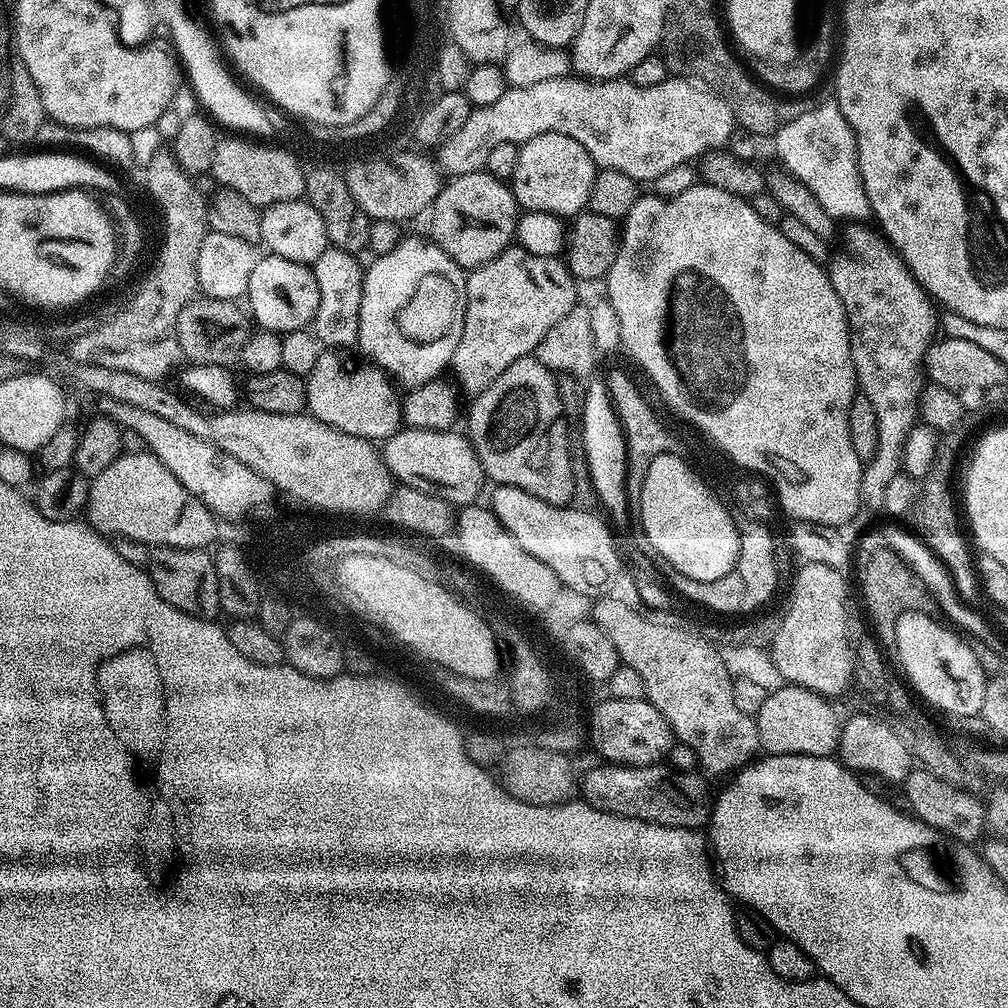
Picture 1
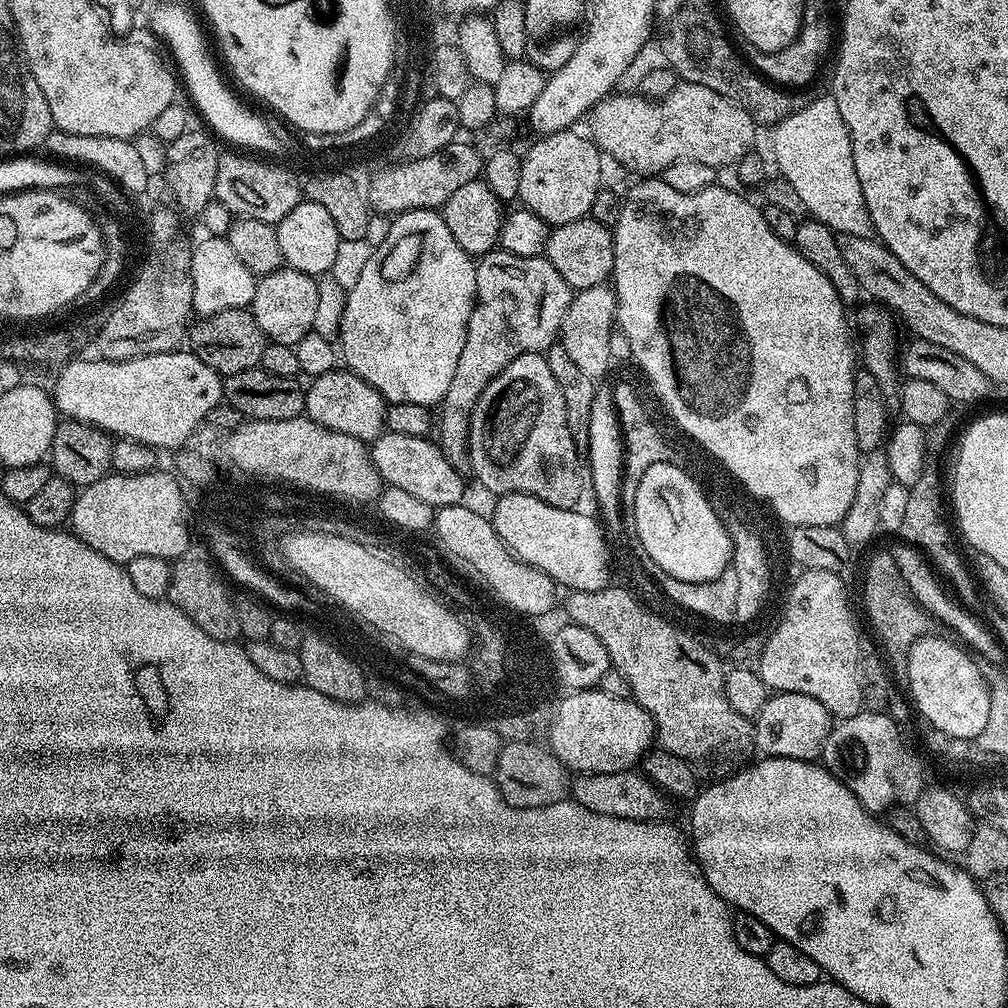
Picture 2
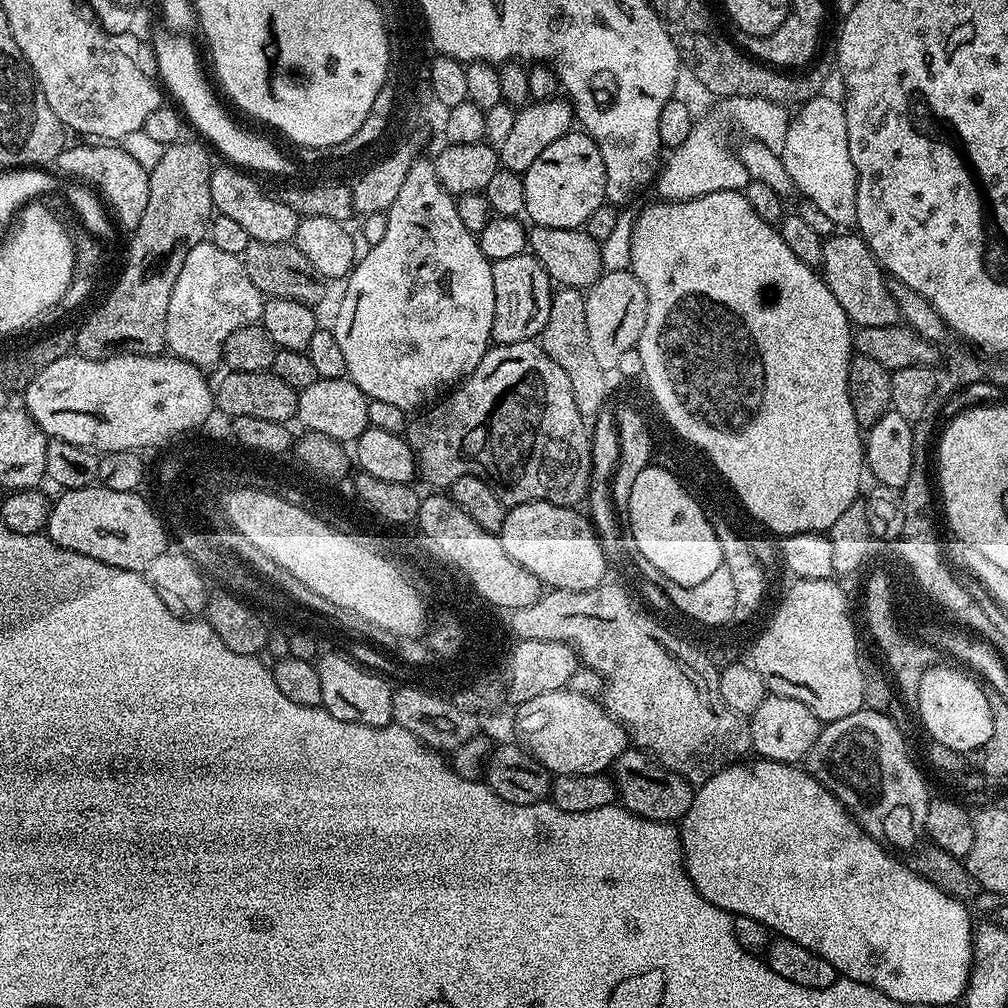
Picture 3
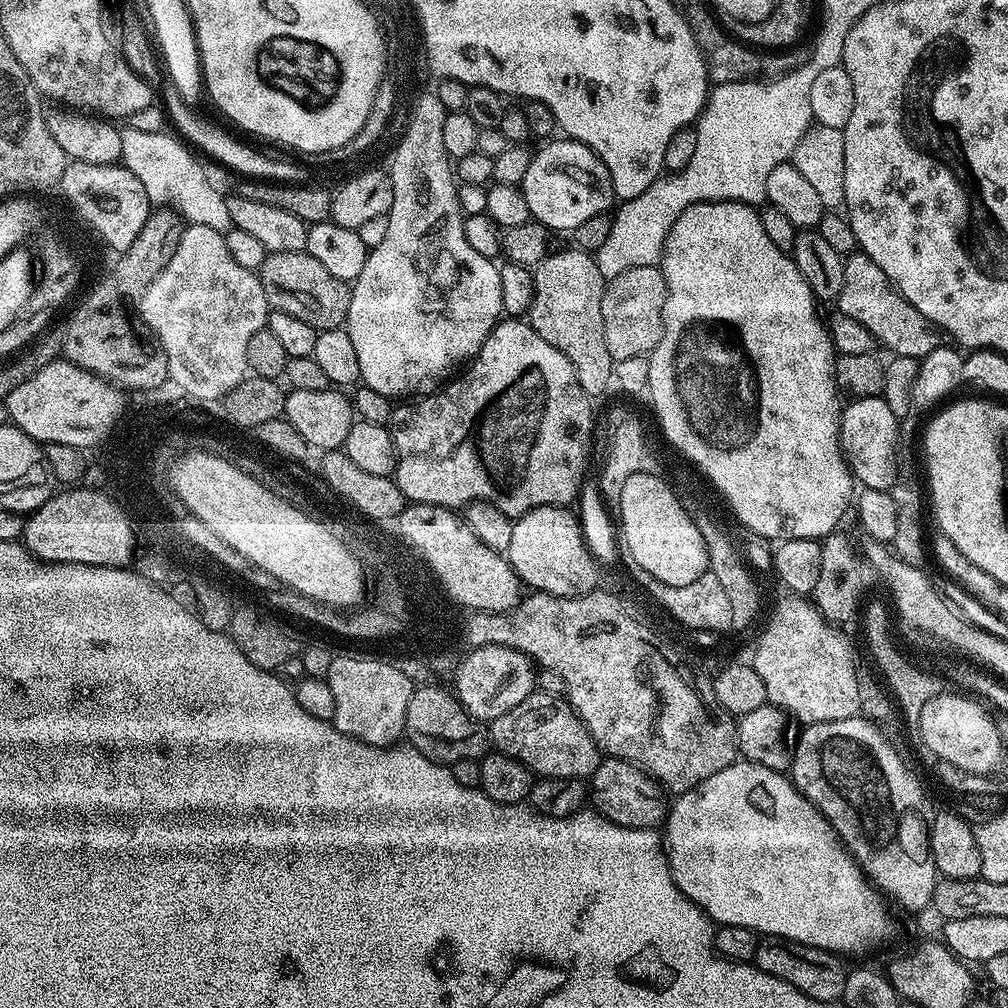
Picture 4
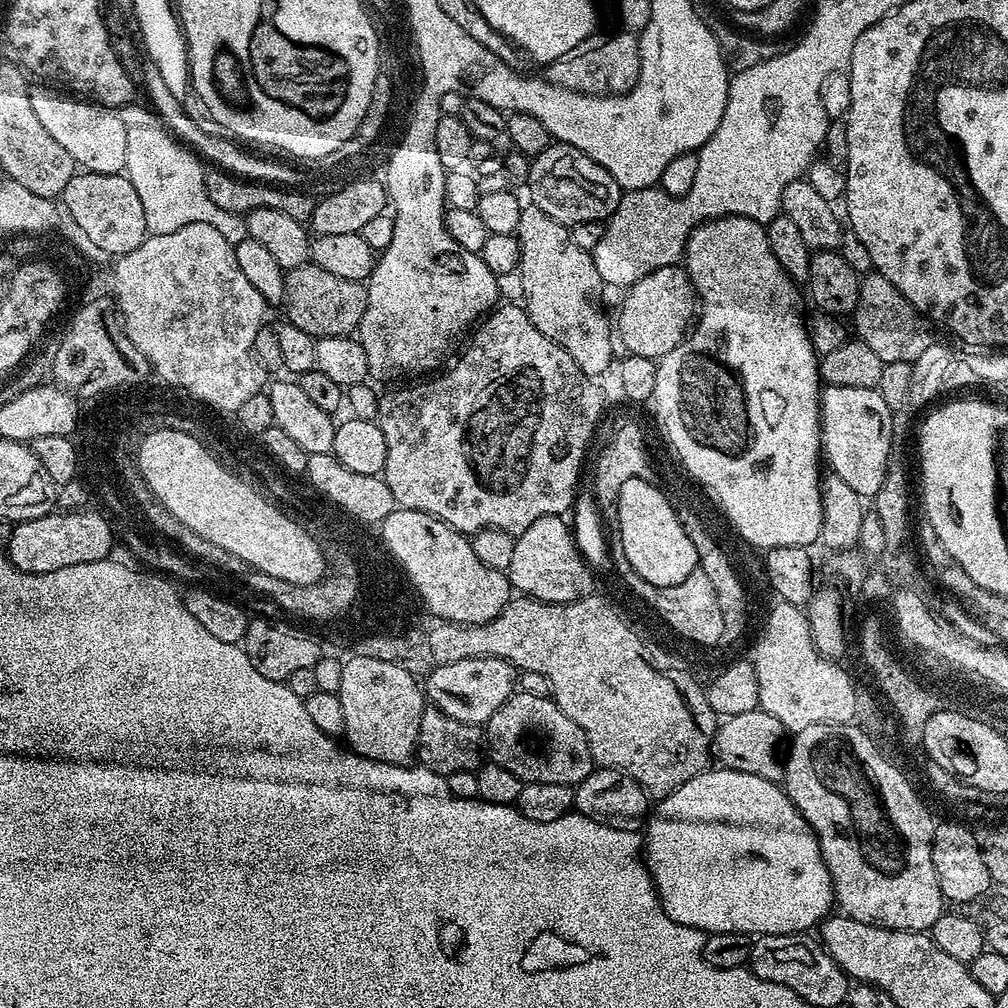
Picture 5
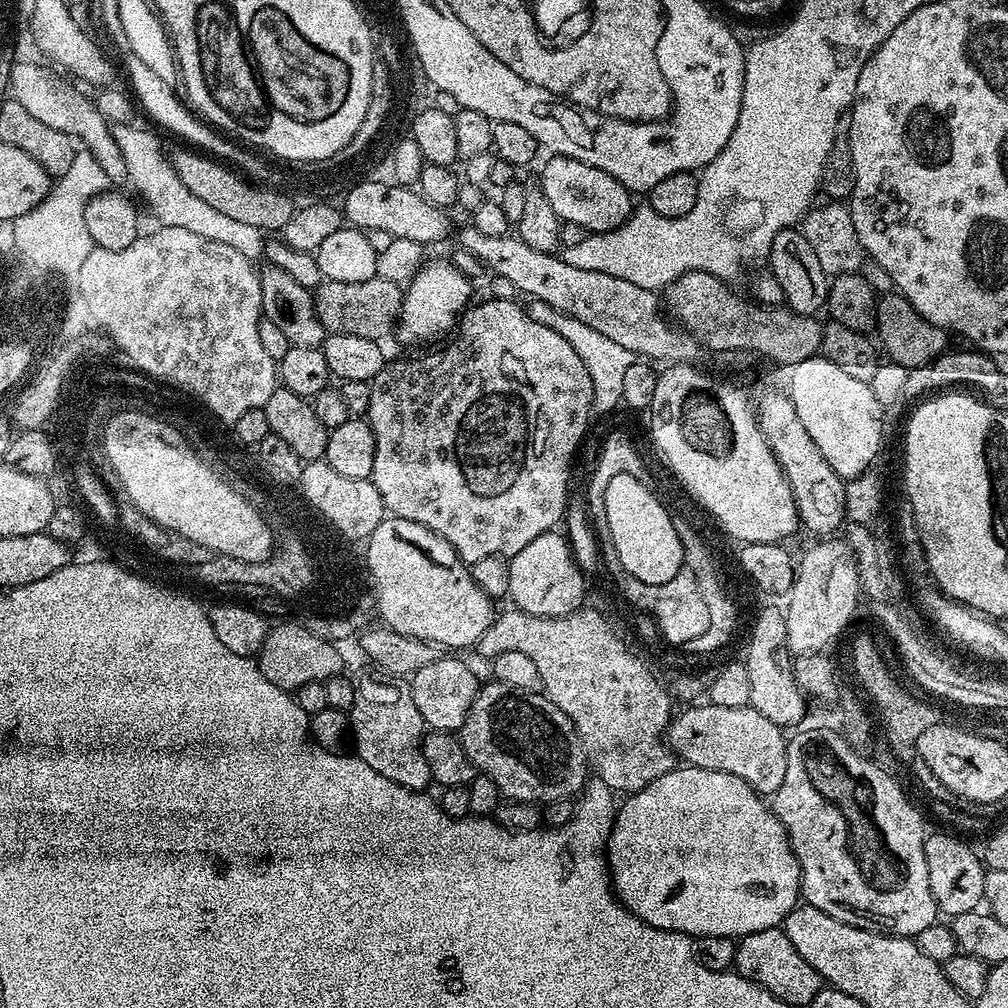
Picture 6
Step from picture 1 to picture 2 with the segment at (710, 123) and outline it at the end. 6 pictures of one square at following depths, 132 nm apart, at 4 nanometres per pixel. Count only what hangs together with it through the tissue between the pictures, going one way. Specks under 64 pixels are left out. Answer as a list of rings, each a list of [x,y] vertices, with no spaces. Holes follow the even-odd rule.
[[[677,83],[674,91],[665,100],[653,102],[639,94],[616,96],[609,94],[596,105],[594,117],[600,127],[601,140],[598,147],[605,157],[613,156],[636,174],[660,174],[676,160],[697,160],[711,168],[723,169],[723,164],[736,166],[745,155],[753,151],[758,125],[745,108],[737,108],[733,100],[727,100],[706,86]]]

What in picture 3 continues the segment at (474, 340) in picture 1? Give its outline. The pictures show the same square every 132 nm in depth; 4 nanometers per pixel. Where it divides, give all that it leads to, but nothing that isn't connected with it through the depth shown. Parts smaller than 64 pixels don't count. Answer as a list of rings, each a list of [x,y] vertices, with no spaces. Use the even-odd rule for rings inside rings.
[[[531,254],[491,261],[494,284],[494,312],[491,339],[496,344],[536,340],[550,317],[554,285],[546,270]]]

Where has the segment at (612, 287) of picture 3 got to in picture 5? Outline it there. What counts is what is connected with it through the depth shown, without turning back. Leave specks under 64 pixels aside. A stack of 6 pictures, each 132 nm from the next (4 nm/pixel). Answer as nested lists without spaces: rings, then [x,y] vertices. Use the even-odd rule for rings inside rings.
[[[679,263],[662,266],[658,270],[646,274],[638,282],[629,284],[623,296],[624,301],[620,304],[620,313],[617,314],[616,320],[614,316],[615,335],[618,337],[619,343],[620,340],[624,343],[625,349],[623,351],[625,353],[655,361],[670,354],[670,350],[674,350],[674,346],[678,346],[684,341],[684,337],[688,335],[690,325],[698,312],[696,290],[688,278],[687,271]]]

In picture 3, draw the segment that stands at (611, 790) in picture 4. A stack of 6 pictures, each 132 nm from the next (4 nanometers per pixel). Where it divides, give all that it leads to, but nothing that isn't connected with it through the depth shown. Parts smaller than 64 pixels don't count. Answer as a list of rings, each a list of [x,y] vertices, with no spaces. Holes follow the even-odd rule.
[[[635,746],[629,747],[627,752],[616,759],[614,779],[619,803],[644,820],[680,822],[692,805],[694,788],[690,781],[661,764],[655,756]]]

